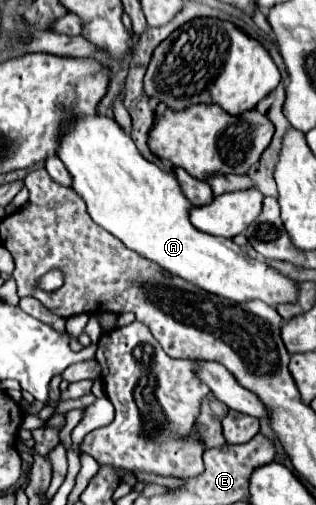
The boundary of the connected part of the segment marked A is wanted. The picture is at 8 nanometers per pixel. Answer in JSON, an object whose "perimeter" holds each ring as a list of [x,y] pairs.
{"perimeter":[[[82,116],[74,122],[68,122],[66,134],[58,142],[58,158],[64,162],[68,172],[74,178],[72,188],[82,196],[88,206],[88,214],[92,220],[120,238],[130,250],[138,252],[140,256],[152,260],[172,276],[178,276],[198,288],[234,300],[234,302],[248,302],[248,300],[262,300],[268,306],[276,308],[278,304],[294,304],[298,300],[298,282],[282,276],[278,270],[268,266],[262,260],[248,258],[238,244],[228,238],[216,238],[196,230],[190,224],[190,210],[192,204],[184,196],[178,180],[170,172],[162,172],[156,164],[148,162],[132,142],[132,138],[122,132],[122,128],[106,116]]]}

